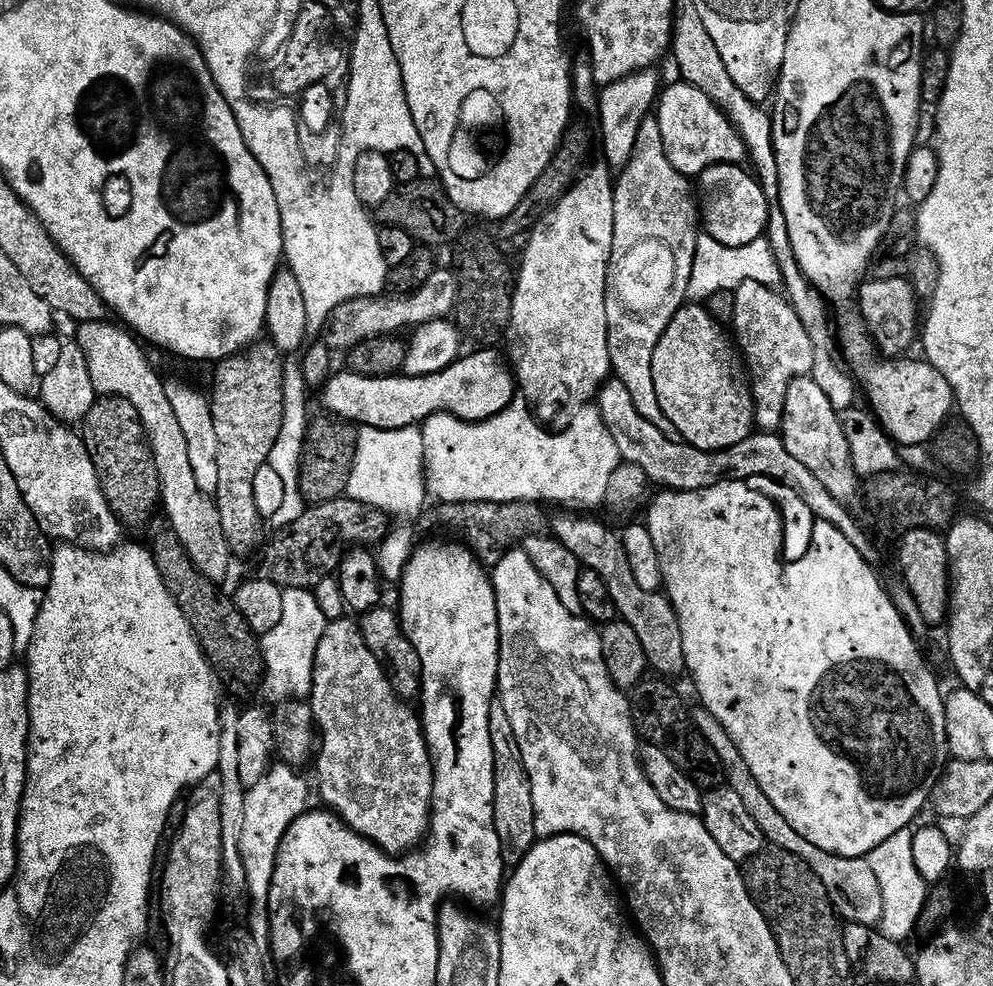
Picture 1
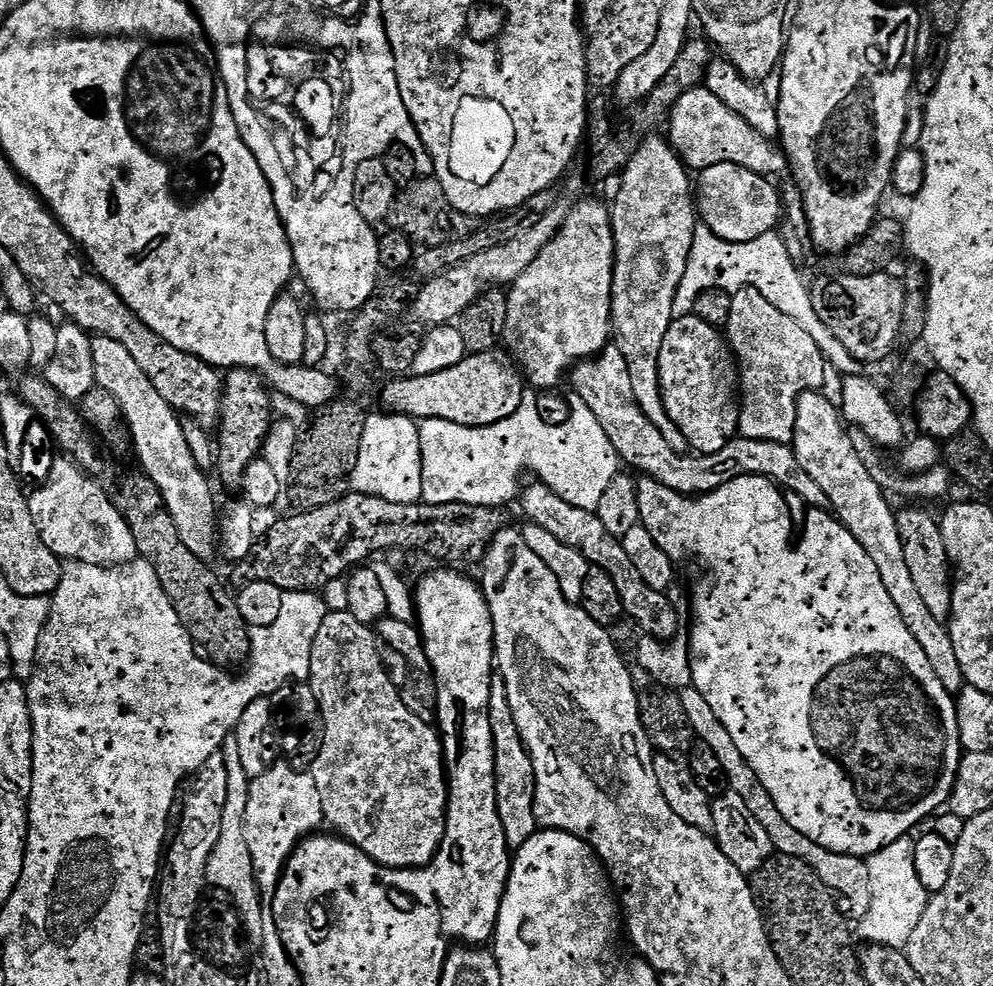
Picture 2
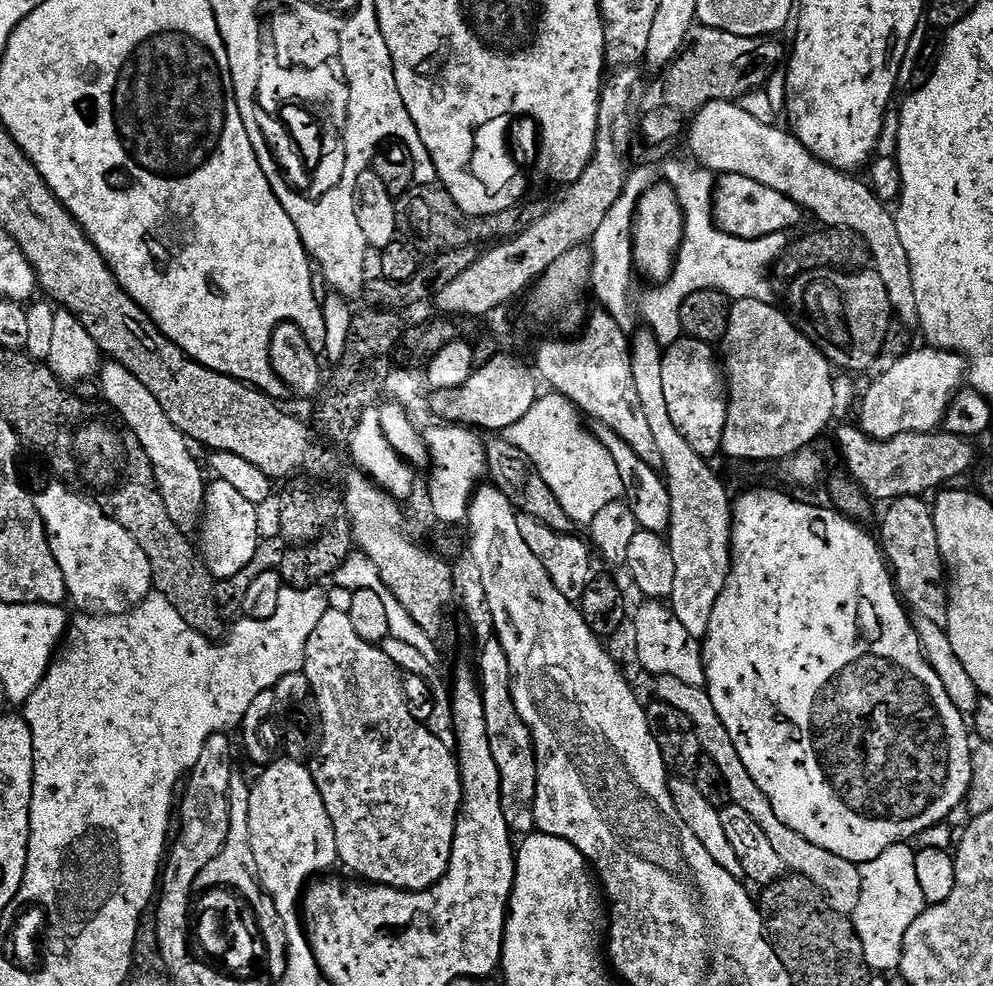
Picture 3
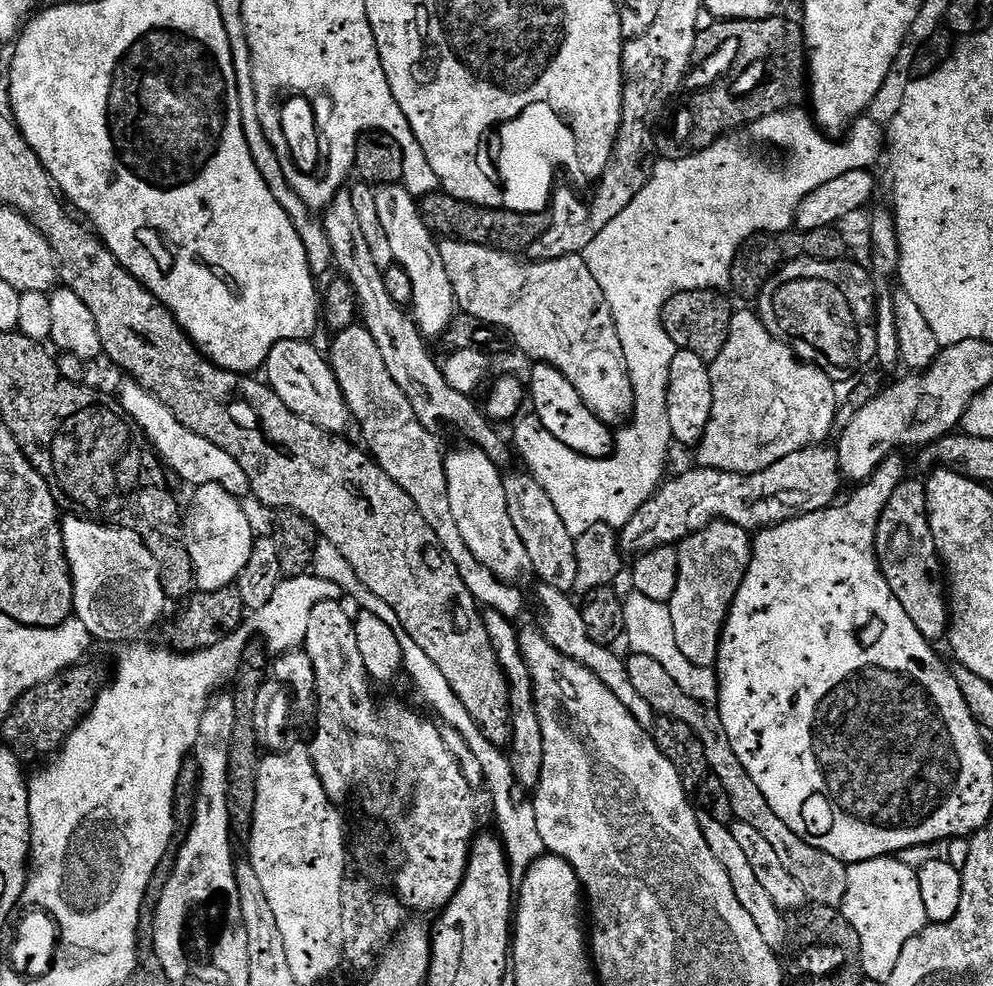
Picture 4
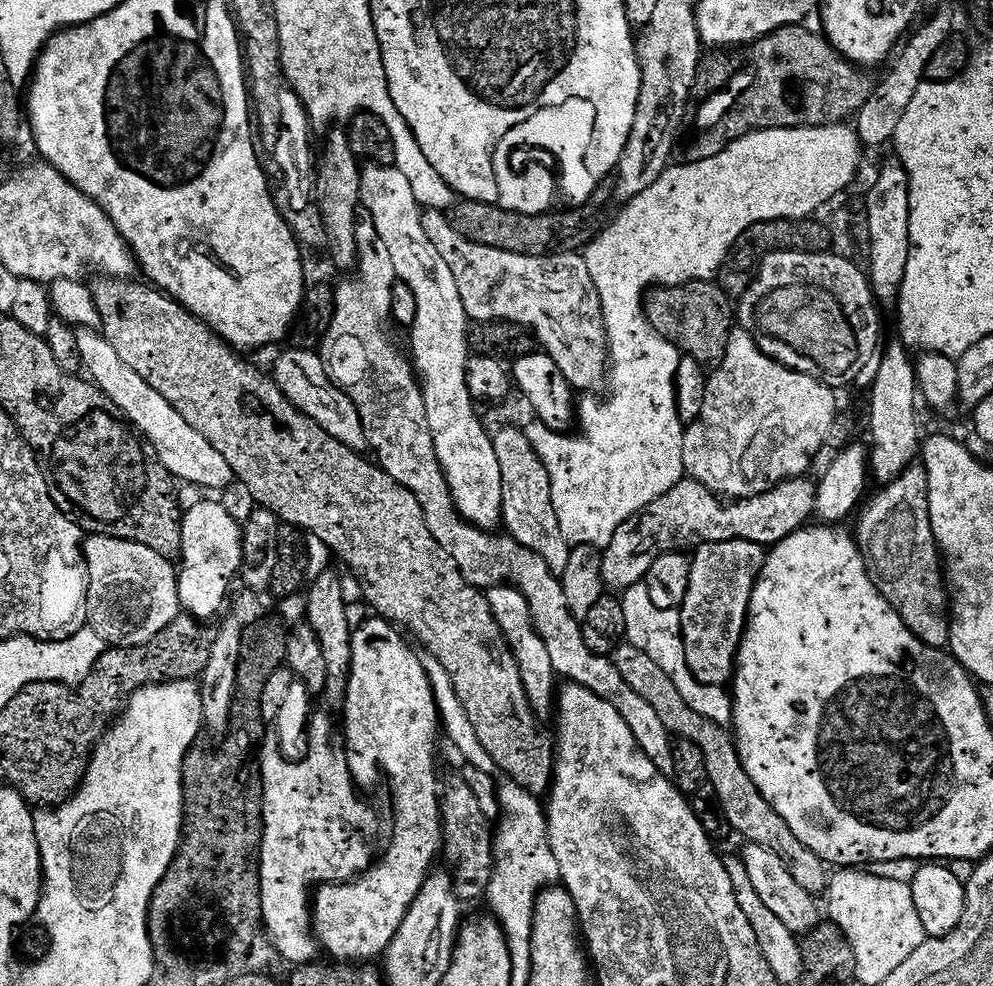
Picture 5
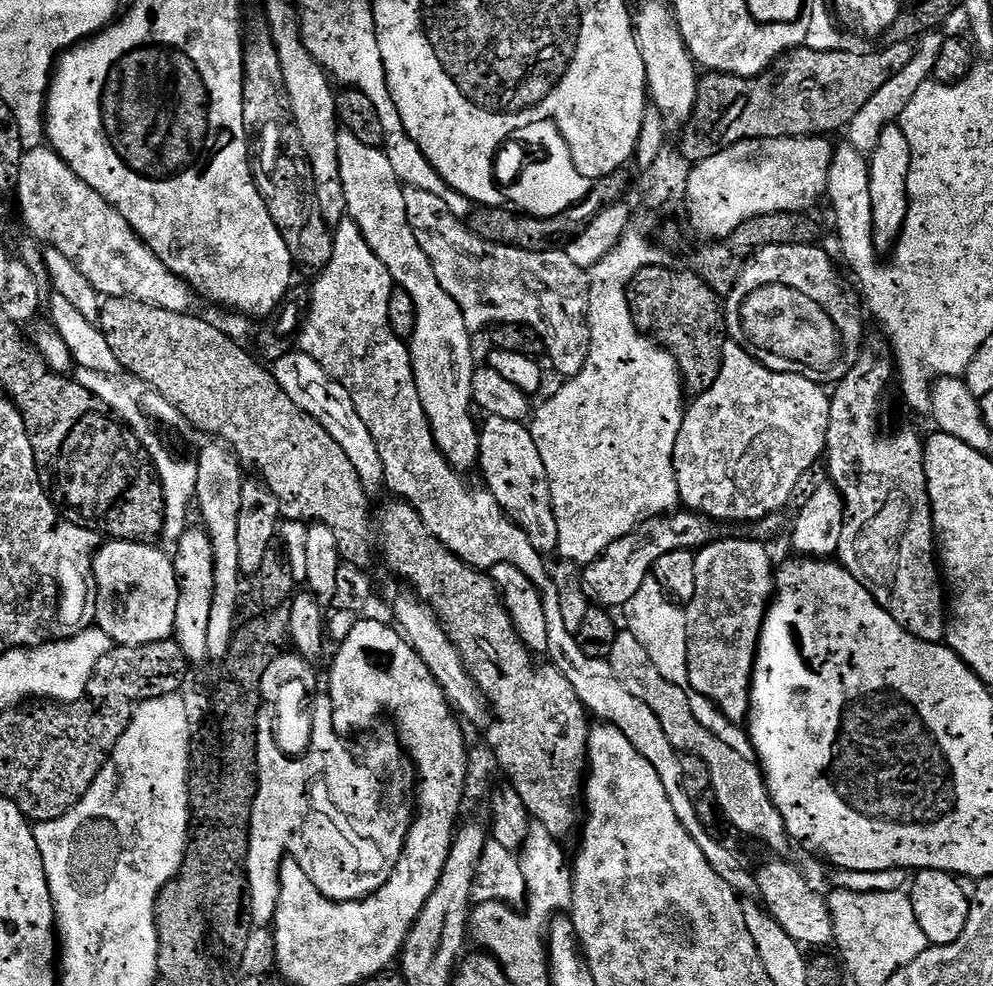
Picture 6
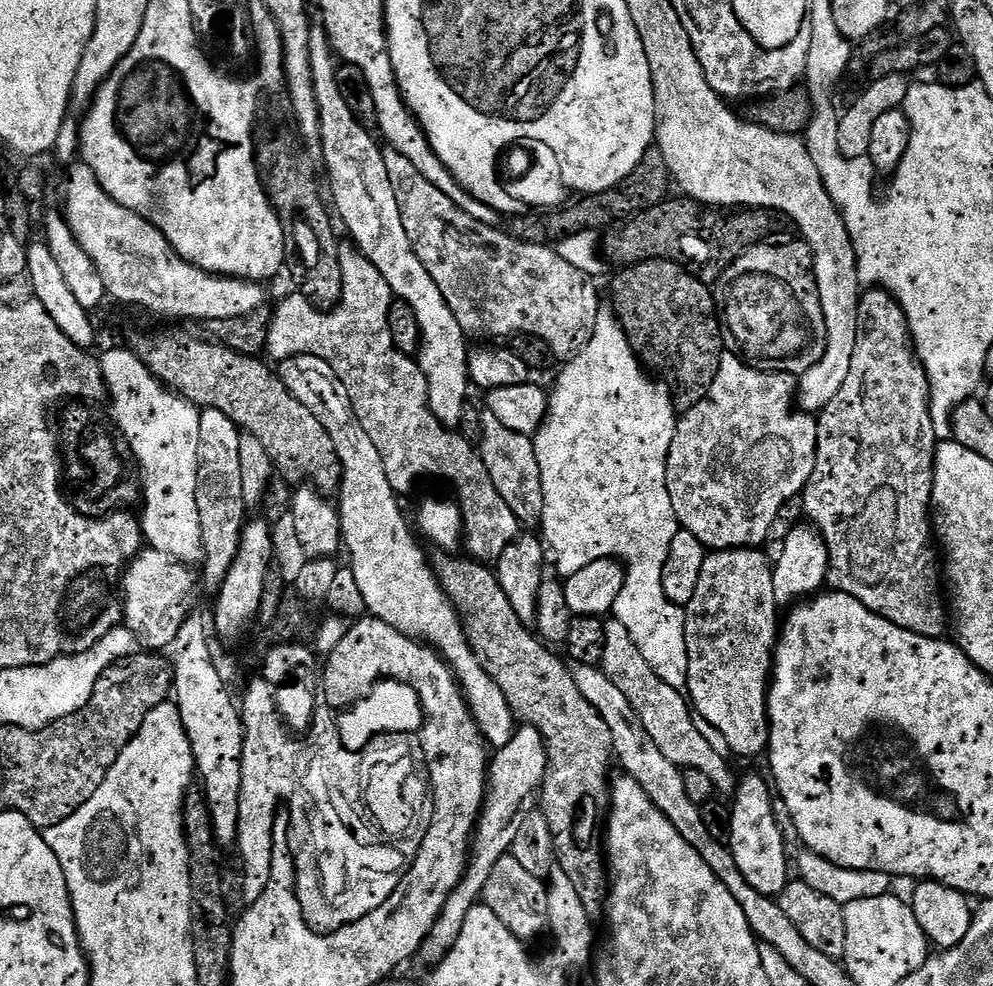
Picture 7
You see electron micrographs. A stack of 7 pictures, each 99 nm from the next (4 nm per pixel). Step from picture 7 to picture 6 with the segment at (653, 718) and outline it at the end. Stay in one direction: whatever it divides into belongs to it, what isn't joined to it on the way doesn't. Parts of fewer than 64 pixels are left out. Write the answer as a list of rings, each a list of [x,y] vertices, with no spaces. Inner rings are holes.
[[[627,630],[616,633],[614,650],[610,650],[607,658],[608,665],[614,670],[618,682],[630,690],[638,702],[646,702],[650,710],[654,710],[654,718],[662,722],[662,730],[666,730],[666,738],[681,754],[691,754],[702,758],[706,762],[706,770],[710,770],[710,791],[718,798],[726,818],[736,828],[741,837],[753,836],[761,840],[772,854],[784,854],[790,845],[790,837],[786,826],[782,822],[782,814],[772,805],[768,797],[768,785],[764,782],[763,771],[757,762],[746,762],[742,754],[737,754],[726,742],[722,742],[698,718],[694,718],[694,710],[690,710],[690,695],[685,689],[679,688],[674,682],[666,682],[658,666],[650,662],[650,654],[646,654],[646,646],[634,638],[634,634]]]

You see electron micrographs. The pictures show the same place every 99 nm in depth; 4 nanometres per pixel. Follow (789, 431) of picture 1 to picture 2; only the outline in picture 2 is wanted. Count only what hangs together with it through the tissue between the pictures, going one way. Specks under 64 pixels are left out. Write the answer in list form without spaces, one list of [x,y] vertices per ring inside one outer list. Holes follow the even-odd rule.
[[[819,391],[803,392],[796,403],[796,429],[790,447],[796,453],[802,470],[806,470],[806,474],[818,482],[822,494],[826,494],[827,507],[840,524],[858,538],[862,550],[866,550],[874,566],[878,566],[886,594],[890,594],[894,606],[898,606],[898,614],[902,614],[902,622],[911,629],[918,646],[922,646],[938,682],[942,682],[948,692],[960,693],[966,687],[966,681],[962,666],[958,666],[958,654],[954,654],[952,636],[942,621],[934,618],[930,609],[923,605],[922,597],[914,587],[910,570],[906,567],[906,554],[902,551],[896,512],[888,505],[889,497],[872,474],[870,464],[851,444],[841,409],[832,406]]]

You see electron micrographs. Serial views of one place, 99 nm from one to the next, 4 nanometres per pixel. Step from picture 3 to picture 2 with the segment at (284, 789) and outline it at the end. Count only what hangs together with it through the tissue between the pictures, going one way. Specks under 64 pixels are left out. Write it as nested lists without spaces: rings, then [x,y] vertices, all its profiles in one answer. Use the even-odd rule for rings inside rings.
[[[273,763],[260,777],[252,780],[250,802],[246,802],[244,837],[246,846],[250,846],[250,858],[254,862],[261,896],[271,898],[276,893],[284,863],[291,858],[292,851],[324,823],[322,798],[318,798],[318,786],[314,786],[311,771],[299,772],[288,764]]]

